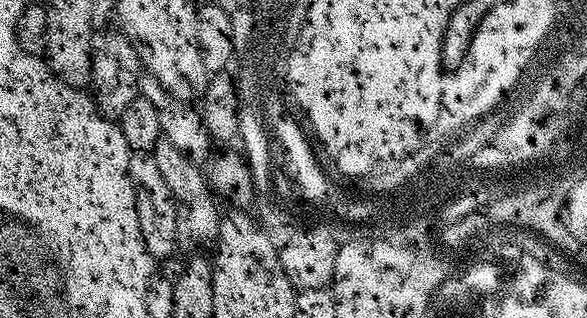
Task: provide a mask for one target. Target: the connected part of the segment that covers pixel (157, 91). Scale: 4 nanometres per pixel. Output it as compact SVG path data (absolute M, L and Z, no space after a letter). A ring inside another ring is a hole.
M150 74L142 75L139 81L139 94L155 106L155 115L159 117L159 126L164 139L175 146L185 157L198 166L204 166L203 170L207 175L209 187L218 197L226 196L229 200L234 200L234 205L249 206L255 200L251 174L249 166L245 162L244 155L233 152L221 152L218 156L213 156L209 160L209 151L215 148L214 141L210 139L207 126L201 121L201 113L190 101L173 97L167 89ZM209 160L209 165L205 165ZM221 195L221 196L220 196Z

